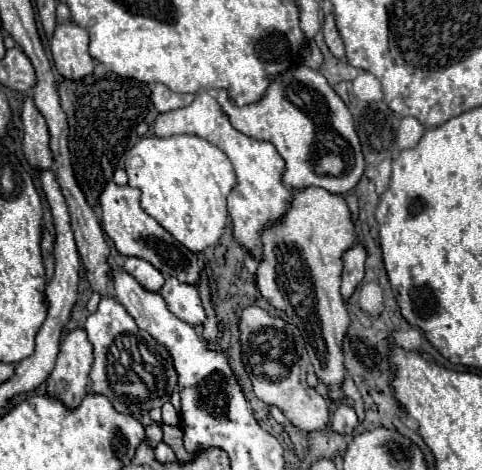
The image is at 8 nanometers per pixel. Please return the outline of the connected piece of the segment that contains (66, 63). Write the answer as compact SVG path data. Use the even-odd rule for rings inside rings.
M67 20L55 26L51 38L51 54L55 66L65 78L83 78L93 72L95 62L87 50L89 34L85 28Z

